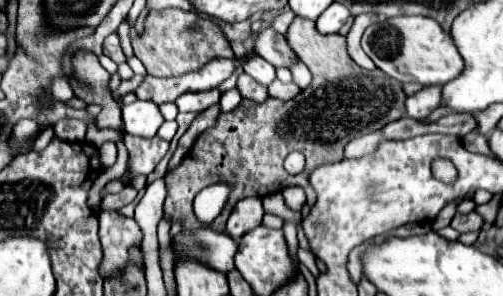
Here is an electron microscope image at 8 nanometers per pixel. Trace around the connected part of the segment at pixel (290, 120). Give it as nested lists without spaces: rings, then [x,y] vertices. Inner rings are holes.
[[[294,17],[286,33],[286,41],[294,49],[296,57],[310,69],[310,87],[302,89],[300,95],[290,101],[268,97],[264,103],[254,103],[244,99],[236,111],[222,113],[218,123],[196,139],[182,163],[170,169],[164,177],[168,187],[164,219],[170,223],[182,223],[184,229],[200,229],[202,223],[192,211],[192,201],[198,191],[216,181],[226,181],[238,189],[232,189],[230,205],[226,205],[220,217],[210,223],[210,229],[214,231],[224,231],[226,219],[240,199],[266,197],[292,185],[302,187],[306,191],[308,205],[314,207],[316,197],[308,183],[308,173],[318,165],[342,161],[344,147],[354,137],[374,133],[390,121],[404,117],[406,95],[402,85],[380,69],[372,73],[358,67],[350,59],[346,39],[342,35],[322,35],[314,21]],[[292,151],[306,155],[306,167],[298,175],[288,175],[282,165],[286,155]]]

